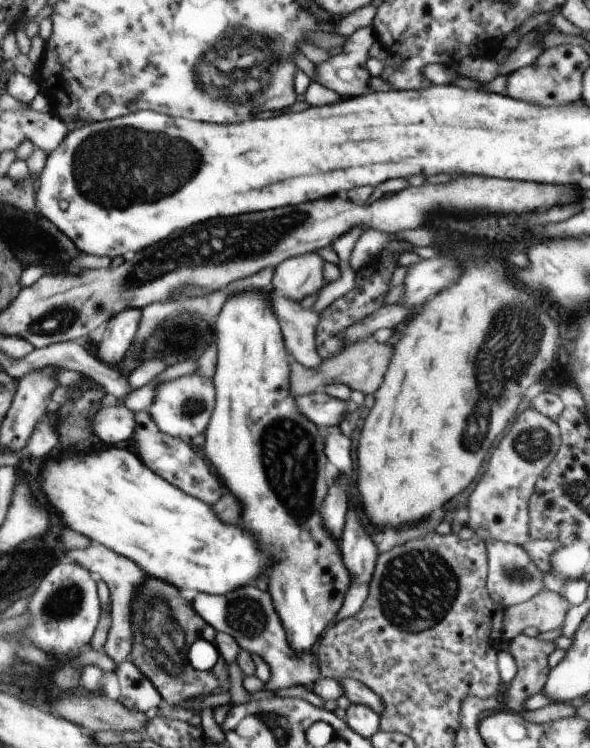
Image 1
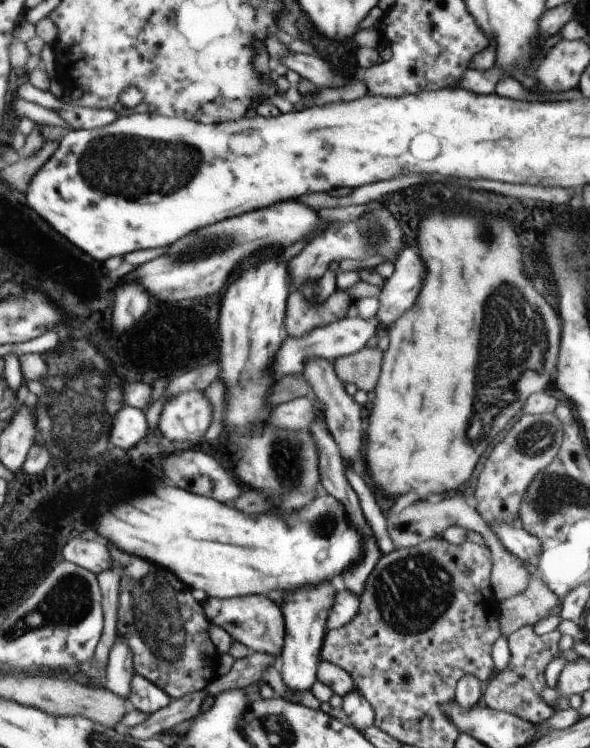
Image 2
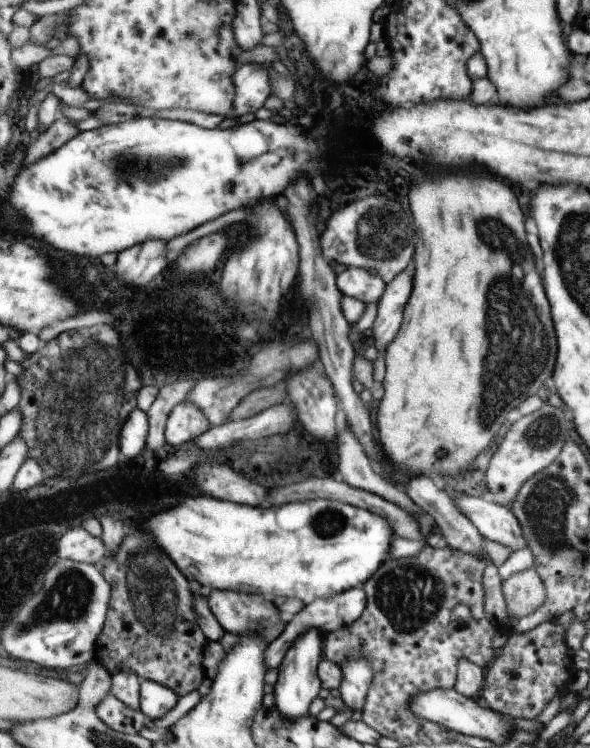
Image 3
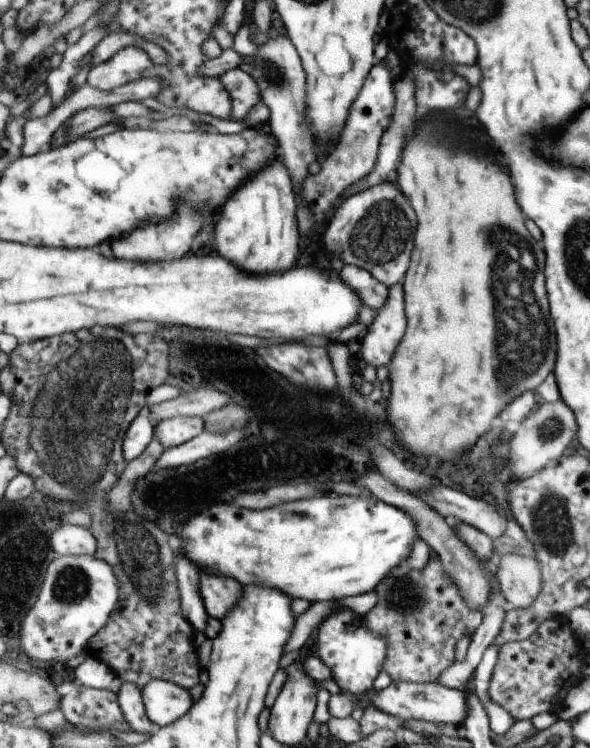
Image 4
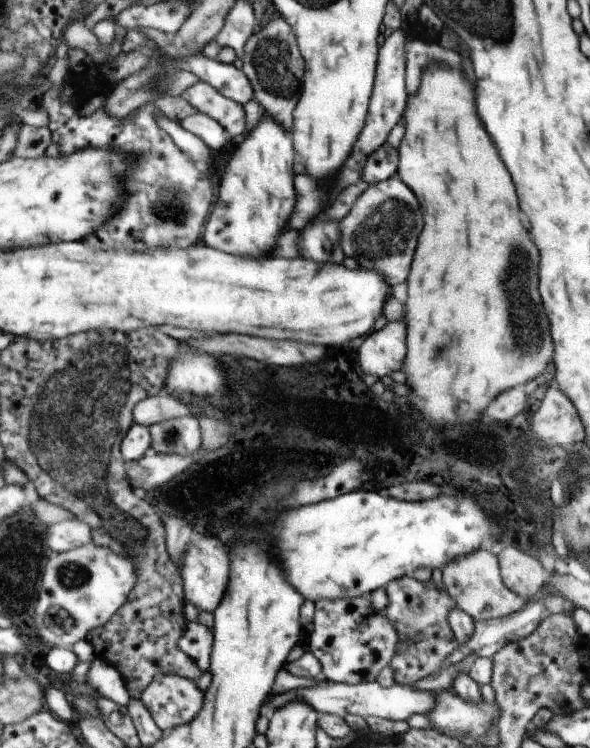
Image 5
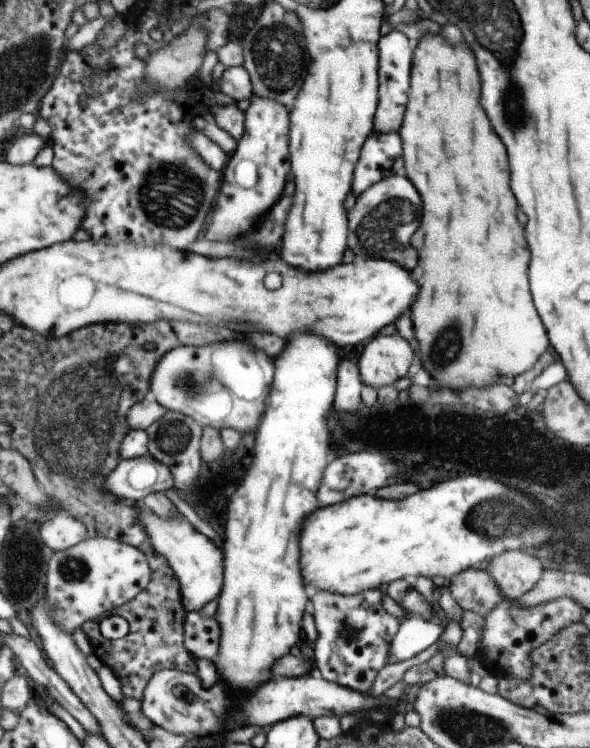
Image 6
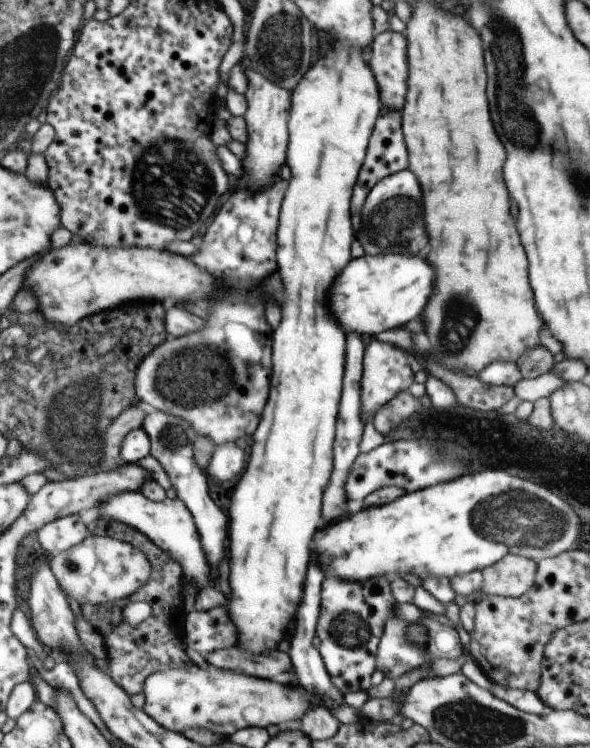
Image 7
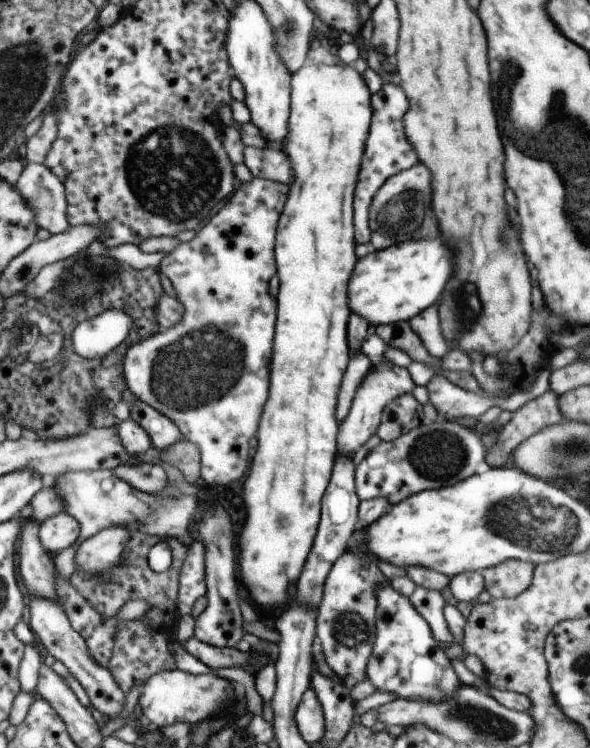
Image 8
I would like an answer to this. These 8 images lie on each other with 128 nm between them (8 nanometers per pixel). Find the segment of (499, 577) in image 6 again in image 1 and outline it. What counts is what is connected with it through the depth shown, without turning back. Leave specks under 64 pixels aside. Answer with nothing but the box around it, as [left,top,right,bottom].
[504,588,570,641]

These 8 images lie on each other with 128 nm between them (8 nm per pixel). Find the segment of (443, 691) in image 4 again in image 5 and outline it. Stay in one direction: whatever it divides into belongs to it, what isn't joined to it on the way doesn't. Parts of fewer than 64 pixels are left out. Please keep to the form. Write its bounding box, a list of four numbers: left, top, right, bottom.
[271,681,437,721]

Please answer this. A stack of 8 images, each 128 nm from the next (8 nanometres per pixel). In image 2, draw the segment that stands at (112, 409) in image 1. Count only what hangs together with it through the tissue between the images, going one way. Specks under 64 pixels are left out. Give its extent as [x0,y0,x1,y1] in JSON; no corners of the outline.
[110,405,148,450]

